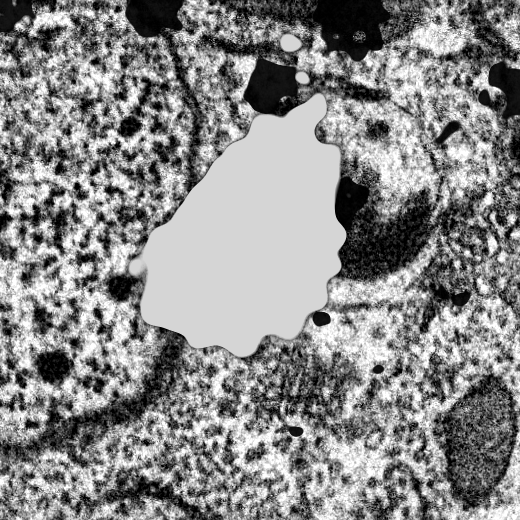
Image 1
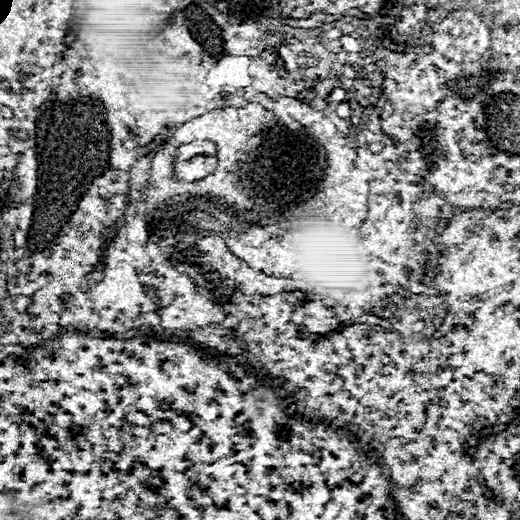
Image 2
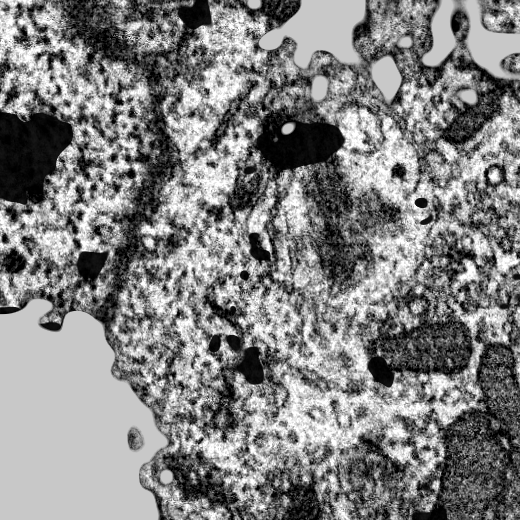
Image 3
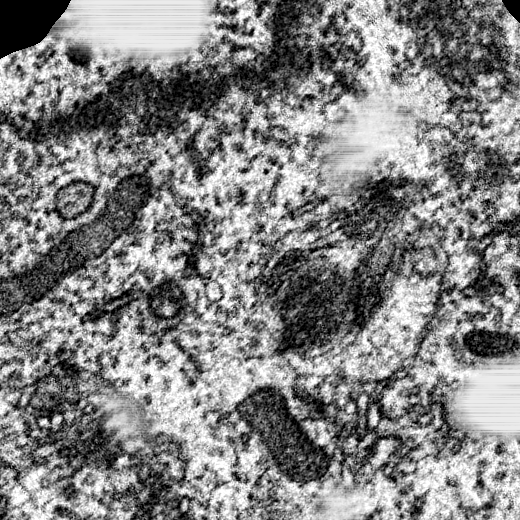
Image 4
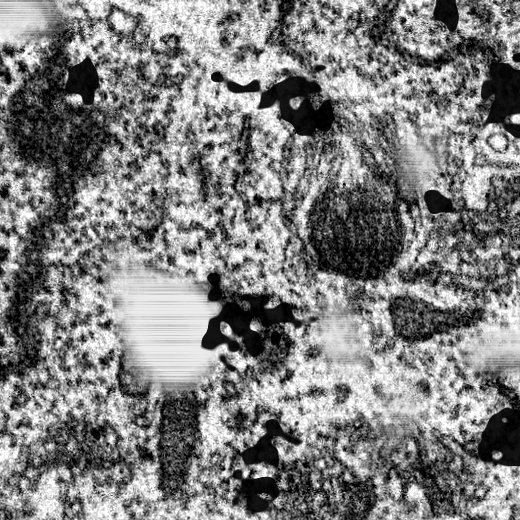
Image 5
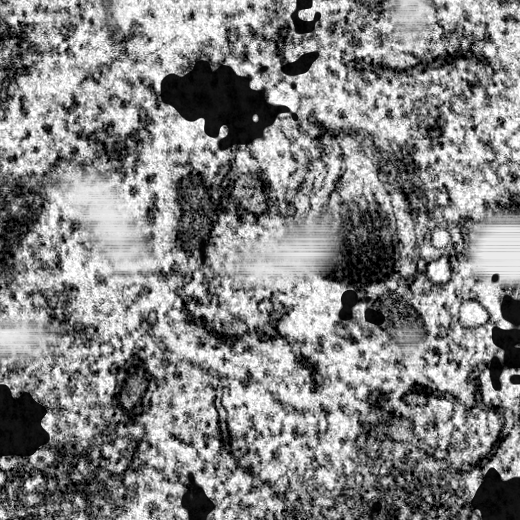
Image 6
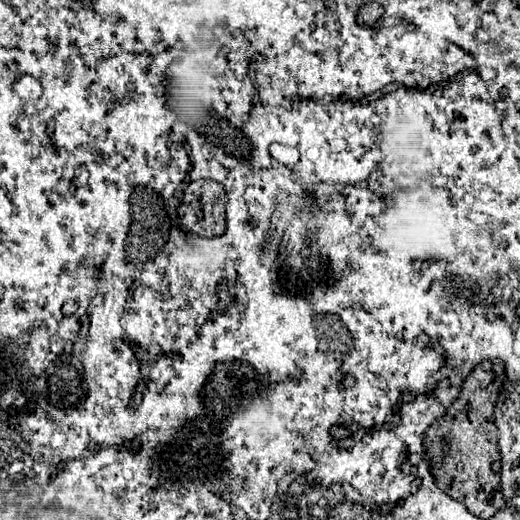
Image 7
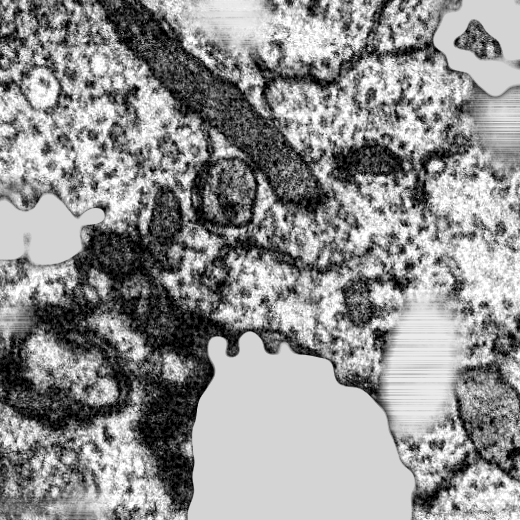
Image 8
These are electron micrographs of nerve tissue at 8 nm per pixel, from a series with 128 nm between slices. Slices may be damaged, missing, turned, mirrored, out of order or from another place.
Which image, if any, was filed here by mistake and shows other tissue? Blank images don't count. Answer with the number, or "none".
none

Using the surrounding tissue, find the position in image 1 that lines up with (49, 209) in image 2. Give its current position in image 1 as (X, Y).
(277, 3)

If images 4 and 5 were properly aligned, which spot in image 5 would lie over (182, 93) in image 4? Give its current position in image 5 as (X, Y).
(110, 217)

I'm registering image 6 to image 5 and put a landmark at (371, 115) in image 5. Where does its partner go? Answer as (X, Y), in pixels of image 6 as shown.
(365, 128)

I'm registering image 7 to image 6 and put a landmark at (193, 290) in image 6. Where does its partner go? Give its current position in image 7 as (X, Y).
(136, 297)

